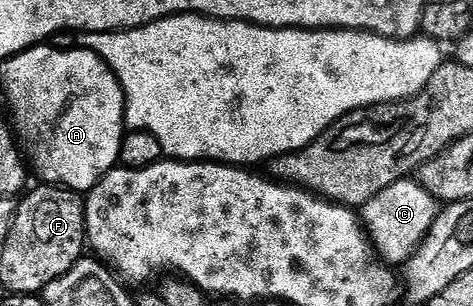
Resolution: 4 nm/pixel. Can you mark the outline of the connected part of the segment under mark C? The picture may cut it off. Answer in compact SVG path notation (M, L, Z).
M404 180L385 188L385 192L364 204L361 221L379 257L392 267L399 268L410 262L423 245L439 212L436 198L424 188L422 181Z

